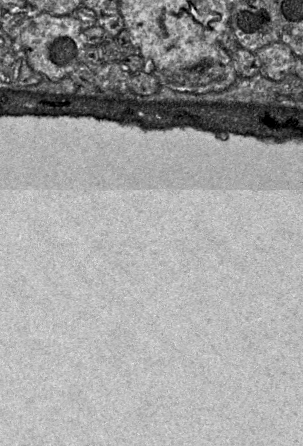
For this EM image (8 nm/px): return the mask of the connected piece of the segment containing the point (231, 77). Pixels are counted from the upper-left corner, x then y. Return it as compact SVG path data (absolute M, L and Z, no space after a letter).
M216 44L214 57L197 66L175 71L154 69L153 74L161 86L195 94L226 90L239 78L231 54L220 44Z

